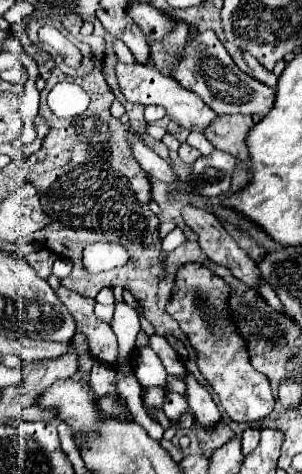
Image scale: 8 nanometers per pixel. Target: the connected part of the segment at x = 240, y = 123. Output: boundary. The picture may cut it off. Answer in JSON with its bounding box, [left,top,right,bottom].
[206,114,262,162]

